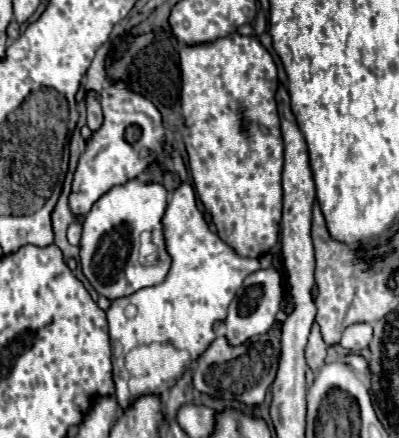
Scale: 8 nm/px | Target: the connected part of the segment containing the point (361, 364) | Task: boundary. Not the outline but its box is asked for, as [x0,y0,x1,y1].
[346,354,368,374]

